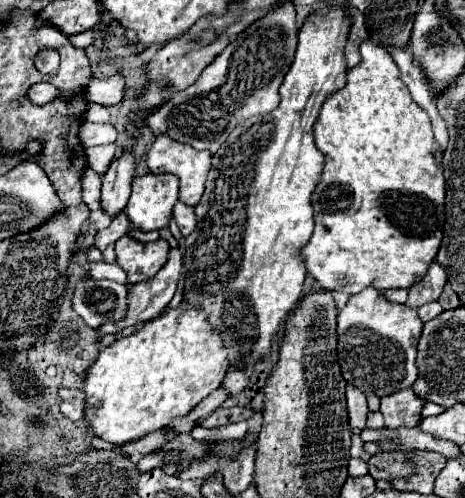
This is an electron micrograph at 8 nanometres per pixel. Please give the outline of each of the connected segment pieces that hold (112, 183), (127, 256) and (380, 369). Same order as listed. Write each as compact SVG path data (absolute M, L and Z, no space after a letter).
M122 152L120 158L116 158L104 180L102 180L102 210L114 218L126 208L126 202L130 198L130 182L134 178L134 156L130 152Z
M126 234L116 242L116 262L126 272L128 282L136 284L146 278L152 278L164 266L168 250L170 246L166 240L142 244Z
M374 286L350 296L338 314L338 362L344 380L364 394L376 394L380 398L410 388L418 376L416 346L422 326L424 322L416 310L386 300L384 292Z

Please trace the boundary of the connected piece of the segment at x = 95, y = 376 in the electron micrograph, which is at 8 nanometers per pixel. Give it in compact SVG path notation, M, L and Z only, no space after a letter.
M180 304L180 306L176 306L176 308L164 308L164 310L160 312L160 316L148 320L142 328L138 328L138 330L132 332L130 336L122 336L122 338L118 338L116 342L112 342L108 348L104 348L104 350L100 352L100 356L96 358L96 362L90 366L90 370L88 370L88 374L86 374L86 382L84 382L84 394L86 394L86 410L84 410L84 412L86 412L86 422L92 426L92 432L94 432L98 438L102 438L102 440L106 440L106 442L110 442L110 444L114 444L114 446L122 446L122 444L126 444L126 442L130 442L130 440L138 440L138 438L142 438L144 434L150 434L150 432L156 432L156 430L164 428L164 426L166 426L172 418L176 418L176 416L188 414L188 412L190 412L200 400L204 400L212 390L216 390L216 388L222 386L222 380L224 380L226 370L228 370L228 356L226 356L226 350L224 350L224 342L222 342L220 334L216 334L216 330L212 330L212 324L208 322L206 314L204 314L202 310L198 310L196 306L188 306L188 304Z

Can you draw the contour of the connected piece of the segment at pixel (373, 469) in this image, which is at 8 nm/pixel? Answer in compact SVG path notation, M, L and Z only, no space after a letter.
M404 452L376 454L368 460L368 466L370 466L370 476L374 480L388 480L388 482L408 476L412 472L412 466Z

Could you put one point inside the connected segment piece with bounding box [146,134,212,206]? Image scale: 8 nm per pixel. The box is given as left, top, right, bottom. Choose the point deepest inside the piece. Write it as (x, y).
(166, 156)

